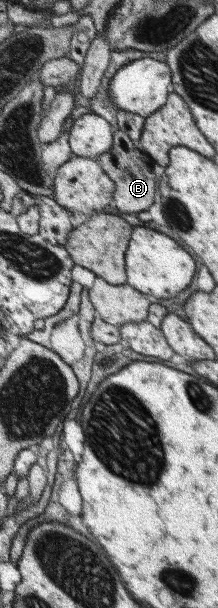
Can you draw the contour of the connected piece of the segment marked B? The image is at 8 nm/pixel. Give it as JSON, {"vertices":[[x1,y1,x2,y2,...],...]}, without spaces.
{"vertices":[[117,130,114,134,114,145,112,149,100,157,102,167,113,178,118,189,116,189,115,207,123,213,140,213,140,211,151,211,159,199,159,180,154,173,154,159,150,157,140,144,134,141,125,131]]}

